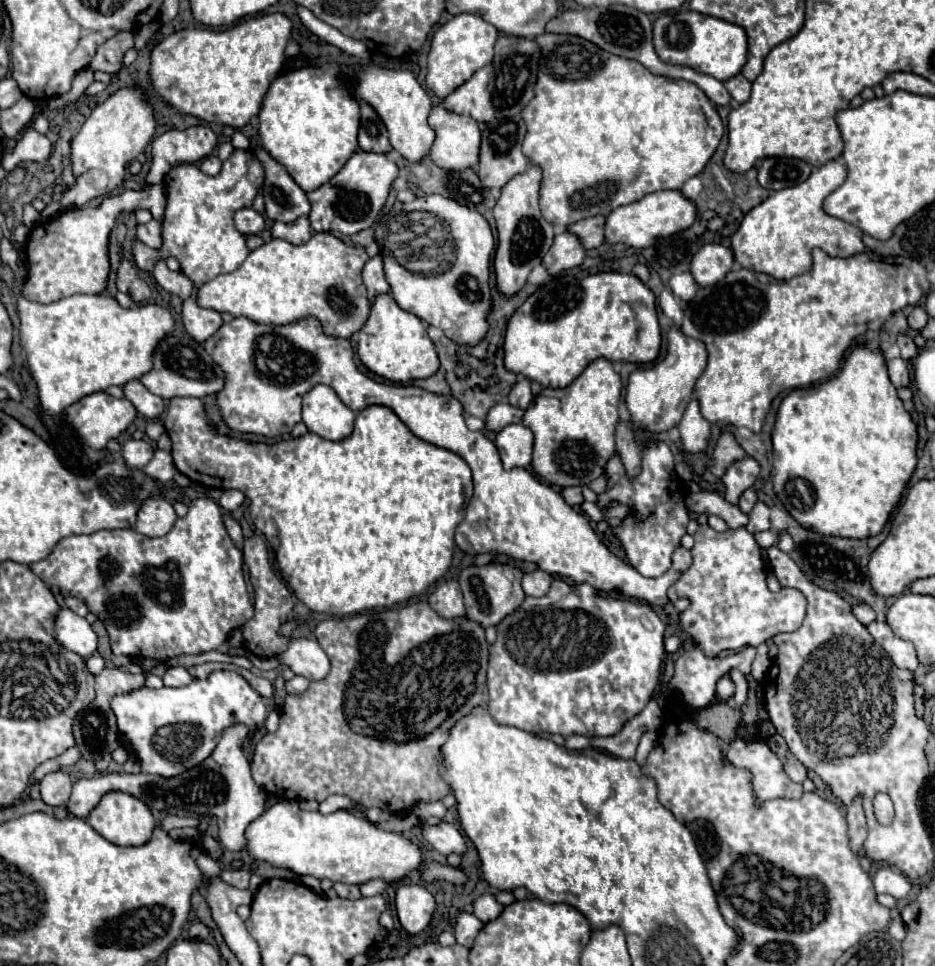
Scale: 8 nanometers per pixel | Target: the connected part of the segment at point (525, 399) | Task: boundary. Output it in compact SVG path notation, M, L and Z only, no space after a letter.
M521 379L513 389L511 389L511 393L509 393L509 403L513 405L513 407L519 407L519 409L527 409L529 405L531 405L531 401L533 401L533 393L531 393L531 389L529 389L529 381L527 379Z

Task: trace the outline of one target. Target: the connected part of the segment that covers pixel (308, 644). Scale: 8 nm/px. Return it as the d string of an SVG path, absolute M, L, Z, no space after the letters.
M291 639L289 647L277 657L281 665L287 665L295 675L307 677L309 681L319 681L329 671L329 657L313 639Z

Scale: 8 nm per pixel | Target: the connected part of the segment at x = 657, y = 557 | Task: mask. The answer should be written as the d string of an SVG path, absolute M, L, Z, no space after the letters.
M651 443L645 449L645 453L643 453L643 471L635 479L627 479L619 455L609 459L605 473L609 477L611 489L607 493L599 495L599 503L597 505L601 507L601 505L609 503L609 501L619 501L619 503L627 503L627 505L633 507L633 513L623 519L623 525L613 529L617 539L623 543L623 549L627 553L629 563L645 577L659 577L659 575L663 575L667 571L667 567L671 567L671 555L673 555L675 547L679 547L679 541L685 535L685 527L689 523L687 509L685 509L685 503L683 503L685 501L685 487L679 483L679 479L673 477L673 455L671 455L669 447L665 443Z

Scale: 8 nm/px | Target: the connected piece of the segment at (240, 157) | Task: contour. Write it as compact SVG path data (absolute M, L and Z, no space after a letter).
M233 151L223 163L219 175L211 177L201 173L191 163L175 165L163 179L167 207L161 221L161 247L147 247L143 241L133 241L133 259L141 271L151 273L155 263L167 257L175 257L181 263L181 271L201 287L221 273L233 273L249 255L245 237L235 229L233 215L243 207L251 207L259 187L263 185L263 167L249 151Z

